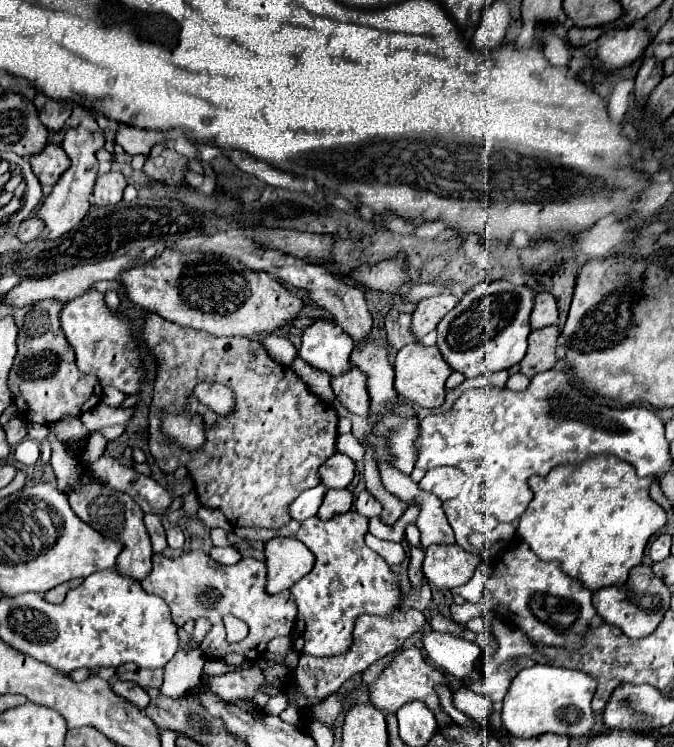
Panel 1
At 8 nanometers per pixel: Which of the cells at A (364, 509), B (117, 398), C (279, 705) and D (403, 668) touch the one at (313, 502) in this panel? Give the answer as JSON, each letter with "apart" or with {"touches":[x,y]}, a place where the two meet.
{"A":"apart","B":"apart","C":"apart","D":"apart"}

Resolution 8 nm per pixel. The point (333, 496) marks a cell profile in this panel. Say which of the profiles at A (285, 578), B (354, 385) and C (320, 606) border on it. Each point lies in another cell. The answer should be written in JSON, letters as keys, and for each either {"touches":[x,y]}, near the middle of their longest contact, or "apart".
{"A":"apart","B":"apart","C":{"touches":[333,516]}}

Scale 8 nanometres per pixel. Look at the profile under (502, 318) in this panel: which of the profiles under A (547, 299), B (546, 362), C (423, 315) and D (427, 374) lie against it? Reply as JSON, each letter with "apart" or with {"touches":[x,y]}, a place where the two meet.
{"A":{"touches":[530,312]},"B":{"touches":[526,347]},"C":{"touches":[446,313]},"D":{"touches":[443,358]}}

